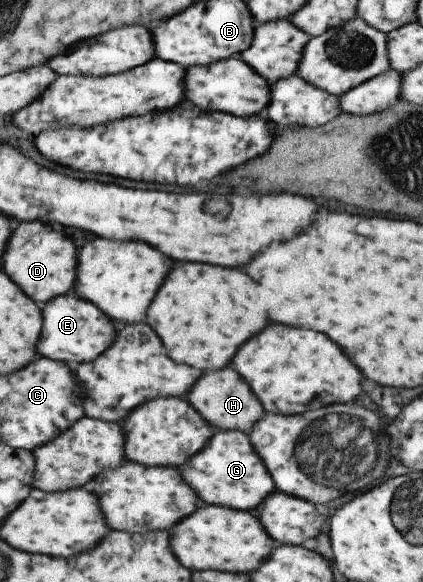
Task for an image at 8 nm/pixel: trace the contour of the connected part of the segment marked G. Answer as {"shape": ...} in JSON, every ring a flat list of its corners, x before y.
{"shape":[[217,430,200,452,179,466,179,471,198,495,200,503,205,505,254,512,271,492,277,491,250,437,239,430]]}

